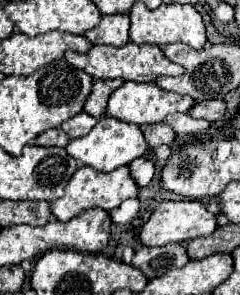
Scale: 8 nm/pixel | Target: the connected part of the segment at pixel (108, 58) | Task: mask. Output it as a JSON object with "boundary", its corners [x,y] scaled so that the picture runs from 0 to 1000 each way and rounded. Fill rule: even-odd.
{"boundary":[[[533,142],[500,163],[483,156],[383,156],[358,183],[325,183],[308,169],[283,169],[267,176],[283,217],[317,224],[325,237],[350,237],[367,244],[383,264],[417,264],[417,271],[458,271],[458,264],[508,264],[517,275],[550,278],[642,278],[658,258],[758,258],[758,237],[742,217],[708,210],[667,156],[633,156],[633,149],[558,149],[558,142]]]}

